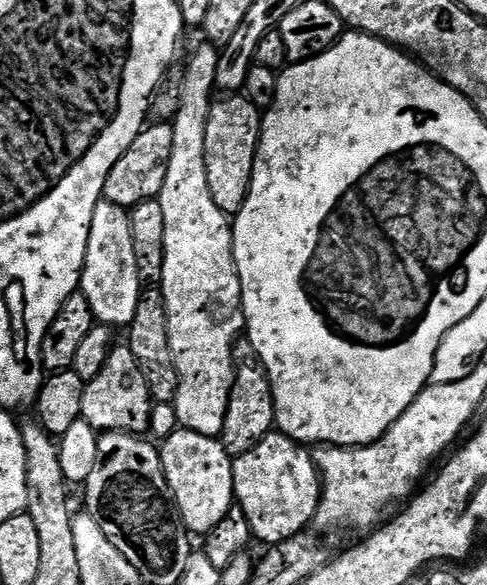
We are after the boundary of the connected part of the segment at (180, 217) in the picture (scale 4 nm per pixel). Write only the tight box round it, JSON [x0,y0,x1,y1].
[156,42,246,437]

